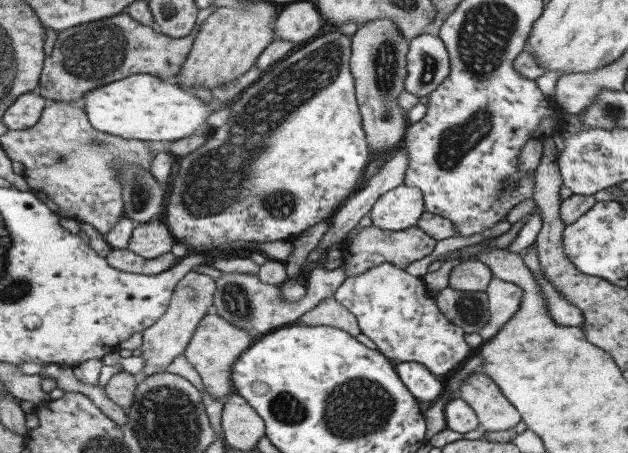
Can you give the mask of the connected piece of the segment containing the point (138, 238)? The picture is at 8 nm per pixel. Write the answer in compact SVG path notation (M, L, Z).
M161 221L136 224L128 239L126 248L145 259L153 259L166 254L175 238Z

